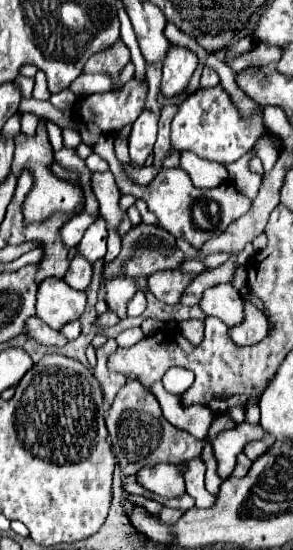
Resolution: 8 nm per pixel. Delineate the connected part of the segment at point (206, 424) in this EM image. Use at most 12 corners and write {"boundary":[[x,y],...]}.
{"boundary":[[161,382],[151,392],[163,416],[175,428],[207,438],[217,414],[197,404],[183,406],[181,396],[165,392]]}

